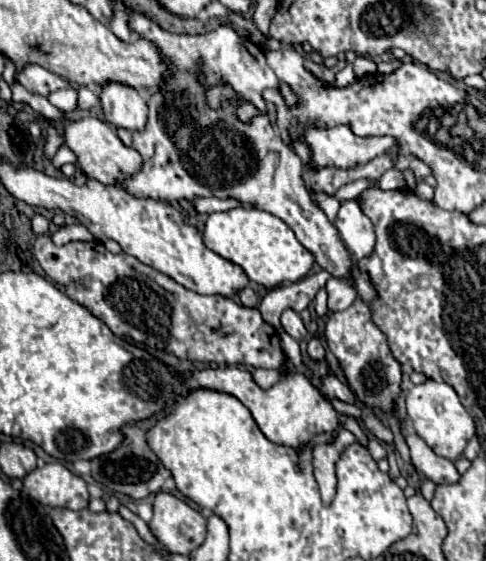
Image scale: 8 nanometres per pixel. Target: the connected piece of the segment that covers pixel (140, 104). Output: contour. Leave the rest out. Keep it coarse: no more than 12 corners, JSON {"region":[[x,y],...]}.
{"region":[[104,83],[108,123],[142,131],[146,97],[124,83]]}

